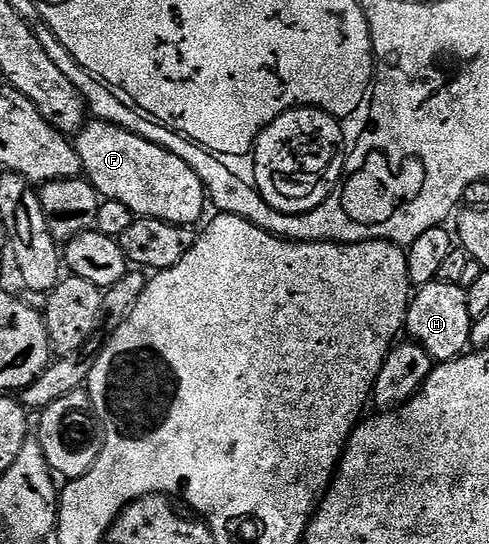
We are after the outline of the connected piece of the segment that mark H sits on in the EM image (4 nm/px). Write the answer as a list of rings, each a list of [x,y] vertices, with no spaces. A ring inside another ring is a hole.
[[[432,281],[421,285],[413,295],[408,305],[407,322],[405,329],[415,343],[420,344],[432,356],[433,361],[437,363],[448,363],[451,360],[457,360],[462,356],[470,346],[469,334],[472,332],[472,322],[470,318],[469,302],[467,289],[459,284],[442,283]]]

